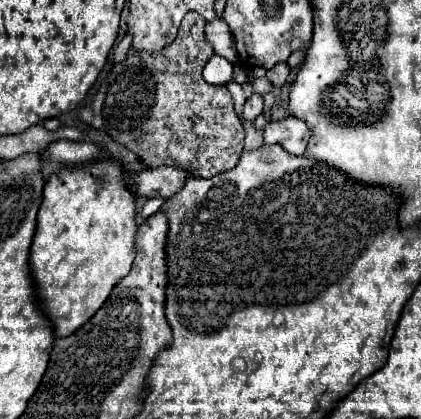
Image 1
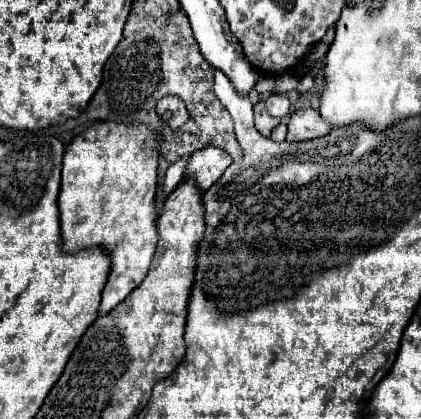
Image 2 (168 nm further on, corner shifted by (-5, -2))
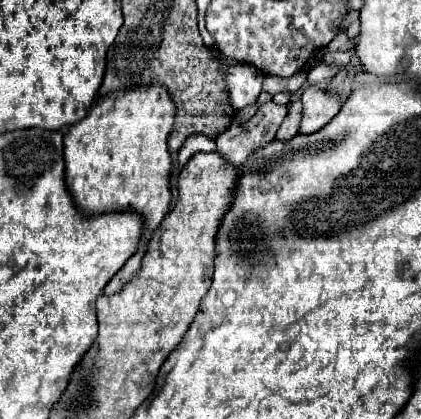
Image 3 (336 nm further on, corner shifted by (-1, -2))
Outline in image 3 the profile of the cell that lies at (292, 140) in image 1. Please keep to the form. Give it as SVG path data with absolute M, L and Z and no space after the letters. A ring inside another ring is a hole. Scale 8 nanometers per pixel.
M321 84L305 86L301 100L303 100L301 134L313 134L321 130L341 110L341 100L327 94L327 90Z

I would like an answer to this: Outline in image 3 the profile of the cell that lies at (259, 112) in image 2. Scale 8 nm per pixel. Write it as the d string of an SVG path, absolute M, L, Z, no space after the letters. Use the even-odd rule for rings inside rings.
M265 102L257 114L243 126L231 123L229 128L217 136L217 152L233 166L241 166L255 150L275 140L275 134L287 116L287 106Z

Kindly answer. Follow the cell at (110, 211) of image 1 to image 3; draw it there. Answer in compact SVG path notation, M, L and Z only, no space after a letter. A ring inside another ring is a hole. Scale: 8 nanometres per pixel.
M137 84L101 96L91 106L89 114L69 126L65 134L65 182L77 208L95 216L101 212L133 210L145 218L145 232L139 250L105 286L107 296L117 294L141 268L145 246L171 206L171 154L167 138L173 130L175 102L163 84Z

